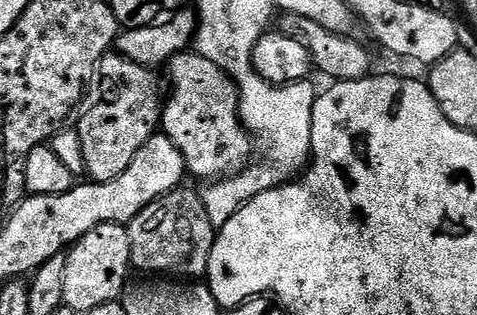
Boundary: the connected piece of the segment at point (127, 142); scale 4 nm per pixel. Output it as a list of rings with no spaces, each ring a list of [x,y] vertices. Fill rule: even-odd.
[[[109,52],[99,61],[99,95],[95,103],[91,107],[88,105],[77,118],[81,146],[85,151],[86,177],[90,181],[117,180],[117,176],[121,176],[121,172],[133,164],[137,152],[141,152],[144,144],[160,129],[165,86],[159,83],[155,74],[158,73],[152,67],[135,64],[118,52]]]

